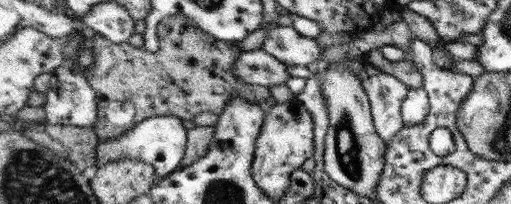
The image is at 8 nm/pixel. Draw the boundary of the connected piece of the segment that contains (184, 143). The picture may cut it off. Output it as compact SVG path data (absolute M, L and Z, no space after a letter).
M173 116L145 119L145 122L135 126L133 131L123 135L121 139L102 141L101 147L98 148L98 159L102 166L105 166L120 159L140 157L157 168L159 178L176 173L177 167L181 167L181 163L185 159L189 142L189 130L183 121L183 119Z

